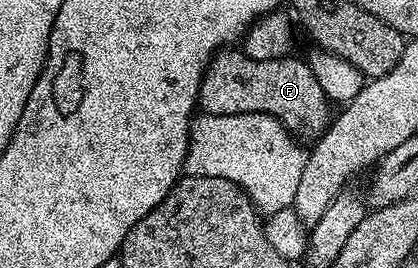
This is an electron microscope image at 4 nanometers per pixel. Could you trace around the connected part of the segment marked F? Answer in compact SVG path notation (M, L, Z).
M227 47L214 54L202 76L198 104L201 112L211 117L267 113L291 134L309 139L321 137L332 117L324 91L320 83L316 83L316 75L312 75L305 60L297 61L294 55L252 59L238 47Z

